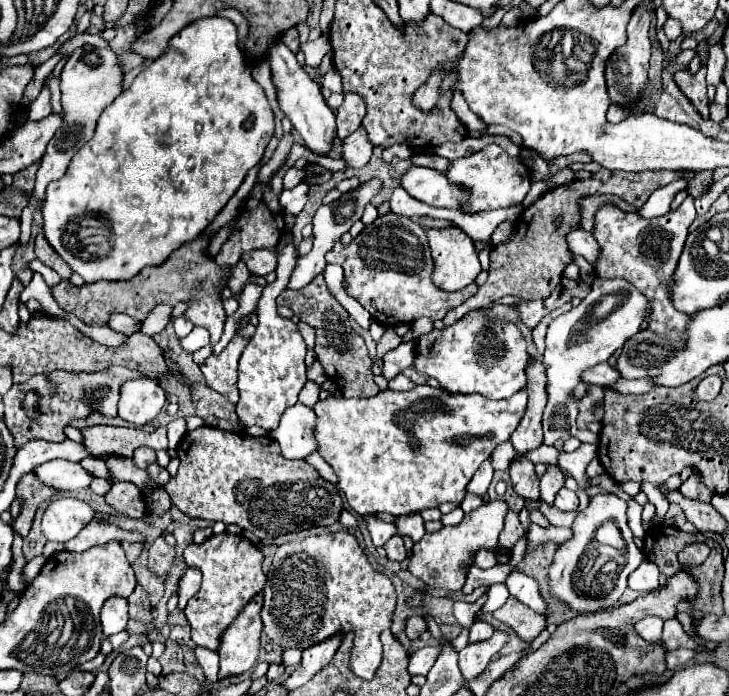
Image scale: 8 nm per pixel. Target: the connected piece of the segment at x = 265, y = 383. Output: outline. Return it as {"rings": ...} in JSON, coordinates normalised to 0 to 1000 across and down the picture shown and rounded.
{"rings":[[[390,328],[390,336],[398,339],[392,353],[381,365],[379,402],[362,411],[359,425],[351,440],[354,468],[340,497],[335,500],[326,520],[326,560],[329,575],[324,580],[324,595],[335,612],[359,612],[365,618],[376,618],[384,606],[384,598],[392,586],[409,578],[409,563],[420,552],[420,494],[398,457],[387,457],[379,448],[379,425],[392,414],[395,394],[406,382],[406,351],[401,345],[401,328]]]}

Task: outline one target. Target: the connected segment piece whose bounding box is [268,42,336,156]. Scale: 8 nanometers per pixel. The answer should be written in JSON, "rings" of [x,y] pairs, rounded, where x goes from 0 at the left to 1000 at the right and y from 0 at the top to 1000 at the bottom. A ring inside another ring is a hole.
{"rings":[[[387,60],[379,63],[379,69],[373,69],[373,80],[368,80],[368,89],[376,106],[373,115],[379,118],[379,126],[381,126],[384,158],[398,170],[401,181],[414,195],[420,213],[436,224],[447,224],[455,213],[455,201],[461,198],[461,170],[450,155],[447,144],[442,141],[436,121],[414,101],[406,80],[395,75],[395,69],[390,69]]]}

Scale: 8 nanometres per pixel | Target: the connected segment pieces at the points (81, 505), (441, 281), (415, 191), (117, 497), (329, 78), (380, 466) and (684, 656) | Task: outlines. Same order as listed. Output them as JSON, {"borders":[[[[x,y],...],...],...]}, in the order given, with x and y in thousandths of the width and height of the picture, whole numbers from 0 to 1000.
{"borders":[[[[80,716],[69,721],[58,741],[58,764],[63,776],[91,779],[107,770],[107,764],[132,744],[137,744],[137,739],[118,721],[104,716]]],[[[626,325],[587,330],[595,388],[593,405],[612,420],[626,420],[650,405],[658,394],[658,376],[647,342]]],[[[560,241],[560,247],[549,253],[549,267],[565,284],[598,299],[628,299],[631,287],[636,287],[636,276],[620,270],[620,264],[609,259],[609,250],[593,241]]],[[[156,693],[151,707],[143,716],[165,739],[173,739],[189,747],[200,741],[200,718],[195,710],[195,721],[192,721],[192,710],[195,710],[192,701],[181,693]]],[[[453,101],[450,106],[442,109],[442,126],[450,126],[453,132],[458,135],[469,135],[469,115],[466,115],[466,106]]],[[[571,555],[560,563],[527,560],[510,572],[453,569],[431,580],[436,598],[436,652],[464,681],[464,701],[472,707],[472,716],[486,736],[497,741],[532,736],[546,744],[584,730],[598,730],[606,721],[634,721],[642,690],[650,684],[656,670],[672,658],[672,649],[700,629],[722,592],[722,578],[722,560],[713,560],[686,578],[675,578],[658,566],[617,566],[593,555]]],[[[919,934],[914,937],[914,960],[925,963],[930,954],[944,954],[955,943],[952,934]]]]}

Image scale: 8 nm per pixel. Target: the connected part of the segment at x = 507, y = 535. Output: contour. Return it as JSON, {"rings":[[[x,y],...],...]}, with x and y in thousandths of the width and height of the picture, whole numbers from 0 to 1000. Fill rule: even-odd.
{"rings":[[[697,736],[694,739],[694,750],[691,750],[691,761],[689,761],[689,770],[683,776],[683,787],[691,787],[691,790],[702,790],[705,782],[716,773],[719,761],[711,750],[711,739],[708,736]]]}

